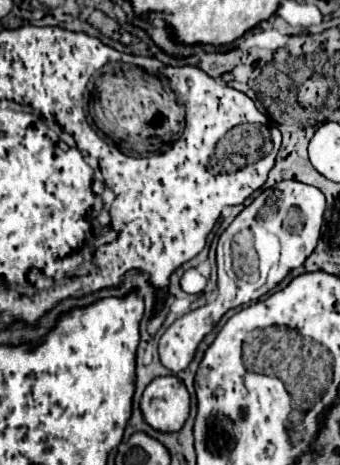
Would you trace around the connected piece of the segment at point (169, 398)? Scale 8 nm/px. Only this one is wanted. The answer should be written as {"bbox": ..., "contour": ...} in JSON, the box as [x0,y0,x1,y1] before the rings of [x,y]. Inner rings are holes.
{"bbox":[141,375,191,431],"contour":[[[175,375],[153,379],[143,393],[141,411],[153,429],[179,431],[191,411],[185,383]]]}

